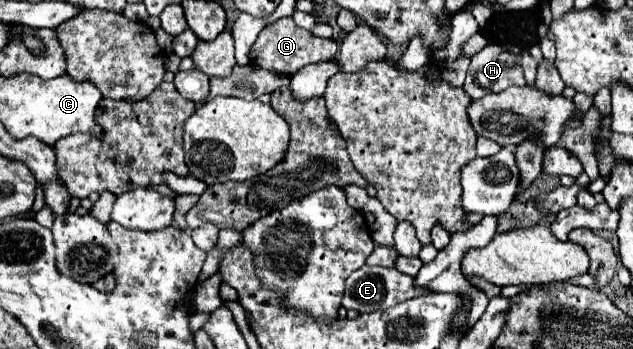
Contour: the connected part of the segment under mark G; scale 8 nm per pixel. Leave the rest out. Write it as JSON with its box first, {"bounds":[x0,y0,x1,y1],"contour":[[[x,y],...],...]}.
{"bounds":[250,17,338,75],"contour":[[[282,17],[280,21],[276,21],[276,23],[262,29],[256,43],[252,45],[250,63],[258,65],[258,67],[264,67],[264,69],[270,69],[270,71],[276,71],[276,73],[292,75],[298,69],[302,69],[304,65],[320,63],[320,61],[332,61],[336,51],[338,51],[338,45],[336,45],[334,39],[310,37],[310,31],[298,27],[292,21],[292,17]]]}

